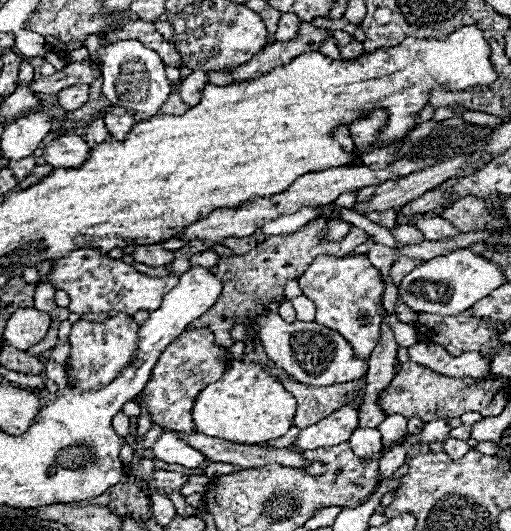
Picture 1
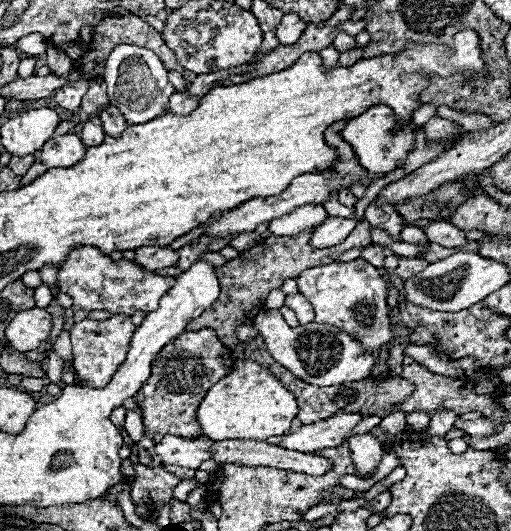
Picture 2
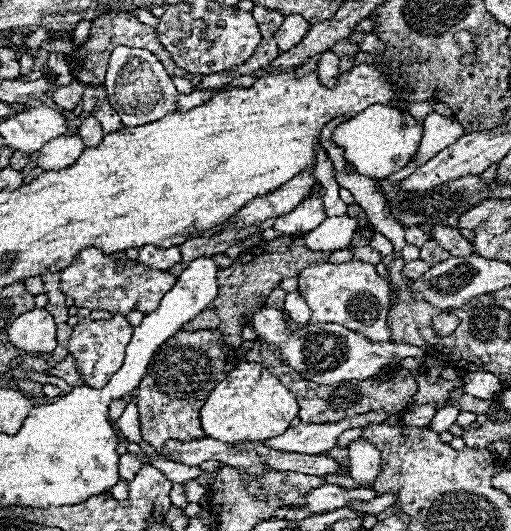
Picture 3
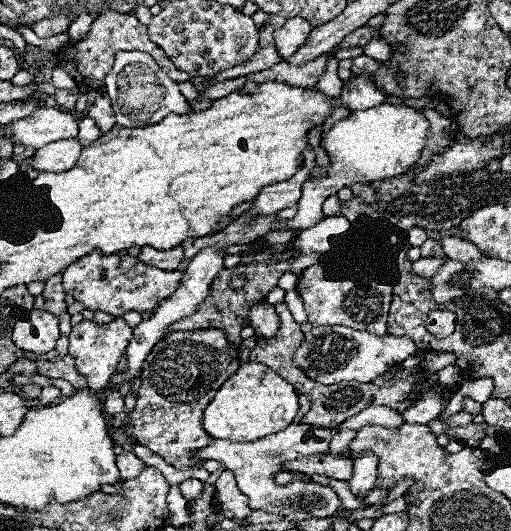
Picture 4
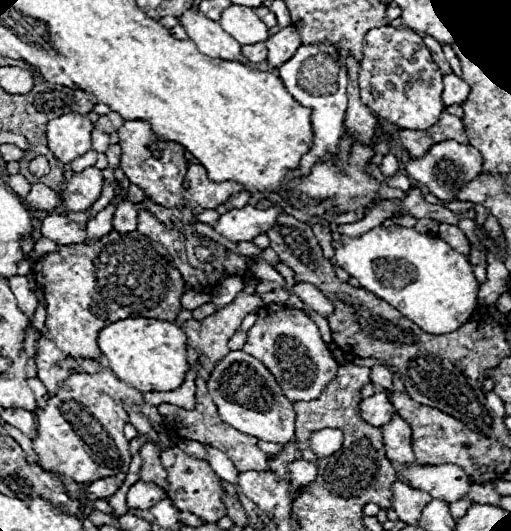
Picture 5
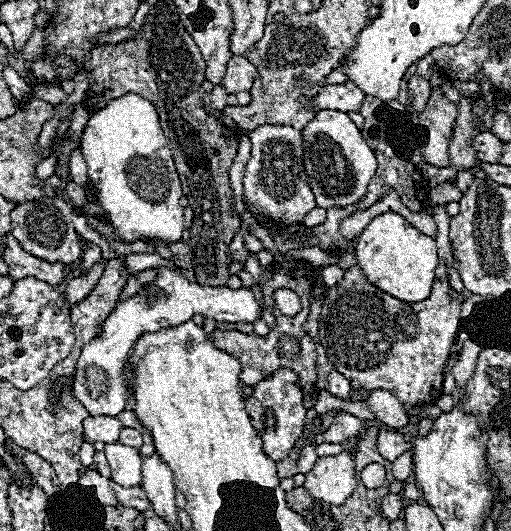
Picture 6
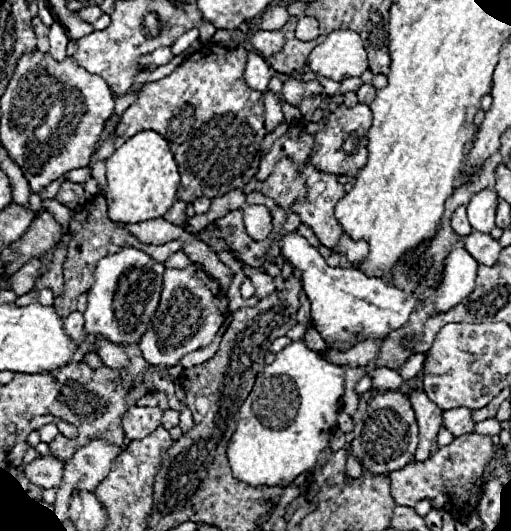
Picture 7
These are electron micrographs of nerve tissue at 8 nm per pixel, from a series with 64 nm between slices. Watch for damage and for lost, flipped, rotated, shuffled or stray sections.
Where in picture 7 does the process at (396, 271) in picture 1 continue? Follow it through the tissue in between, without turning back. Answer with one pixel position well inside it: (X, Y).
(137, 422)

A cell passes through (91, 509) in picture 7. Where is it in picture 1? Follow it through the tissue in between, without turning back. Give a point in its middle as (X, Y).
(450, 285)

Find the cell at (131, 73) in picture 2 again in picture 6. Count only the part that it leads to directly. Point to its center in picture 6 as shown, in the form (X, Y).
(99, 383)

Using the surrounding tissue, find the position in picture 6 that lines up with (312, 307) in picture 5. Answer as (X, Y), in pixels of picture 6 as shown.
(235, 199)

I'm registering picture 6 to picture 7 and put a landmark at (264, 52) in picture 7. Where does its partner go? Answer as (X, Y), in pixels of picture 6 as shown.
(391, 430)

